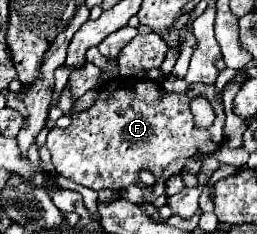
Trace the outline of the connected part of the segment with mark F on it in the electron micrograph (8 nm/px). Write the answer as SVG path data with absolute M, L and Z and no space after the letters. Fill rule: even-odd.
M117 78L117 80L109 82L107 86L99 88L99 98L89 110L85 110L81 114L71 114L73 122L69 128L63 128L63 130L53 128L47 136L47 148L51 152L51 162L57 170L57 174L73 180L77 184L83 184L95 192L103 190L103 188L123 190L129 184L135 184L139 180L139 170L143 166L147 166L159 180L165 166L173 158L191 158L191 156L215 152L223 142L225 112L223 112L221 98L217 98L215 86L193 84L191 88L193 90L189 94L173 94L173 92L163 94L161 88L157 86L157 82L143 82L143 80L135 80L135 78ZM197 96L205 96L215 110L215 122L207 130L195 130L195 120L189 110L191 100Z

